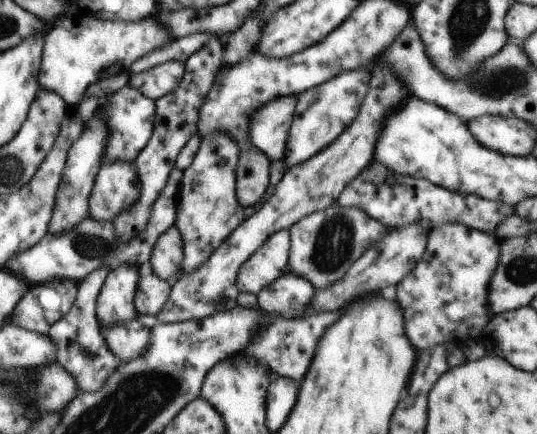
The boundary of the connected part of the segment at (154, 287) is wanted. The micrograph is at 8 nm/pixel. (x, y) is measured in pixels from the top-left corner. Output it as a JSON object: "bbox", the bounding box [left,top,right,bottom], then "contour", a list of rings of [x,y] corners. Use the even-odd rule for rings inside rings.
{"bbox":[134,263,171,316],"contour":[[[146,263],[140,274],[139,289],[134,304],[138,314],[156,316],[167,305],[171,294],[171,284],[158,278]]]}

